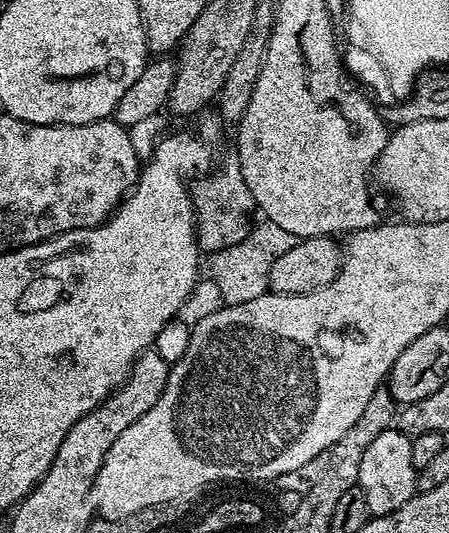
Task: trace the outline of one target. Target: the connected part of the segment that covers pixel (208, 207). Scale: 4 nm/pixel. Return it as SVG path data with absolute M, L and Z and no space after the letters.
M230 153L220 169L203 176L191 188L195 213L195 233L198 234L199 248L206 253L213 253L228 248L249 235L253 225L257 205L248 183L244 182L237 156Z

